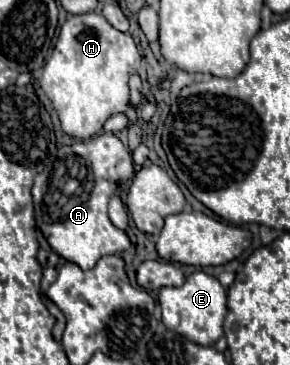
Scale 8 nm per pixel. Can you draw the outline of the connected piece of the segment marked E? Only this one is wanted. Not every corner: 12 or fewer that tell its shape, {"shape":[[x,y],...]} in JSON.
{"shape":[[204,271],[158,295],[162,323],[198,345],[224,335],[226,289]]}

